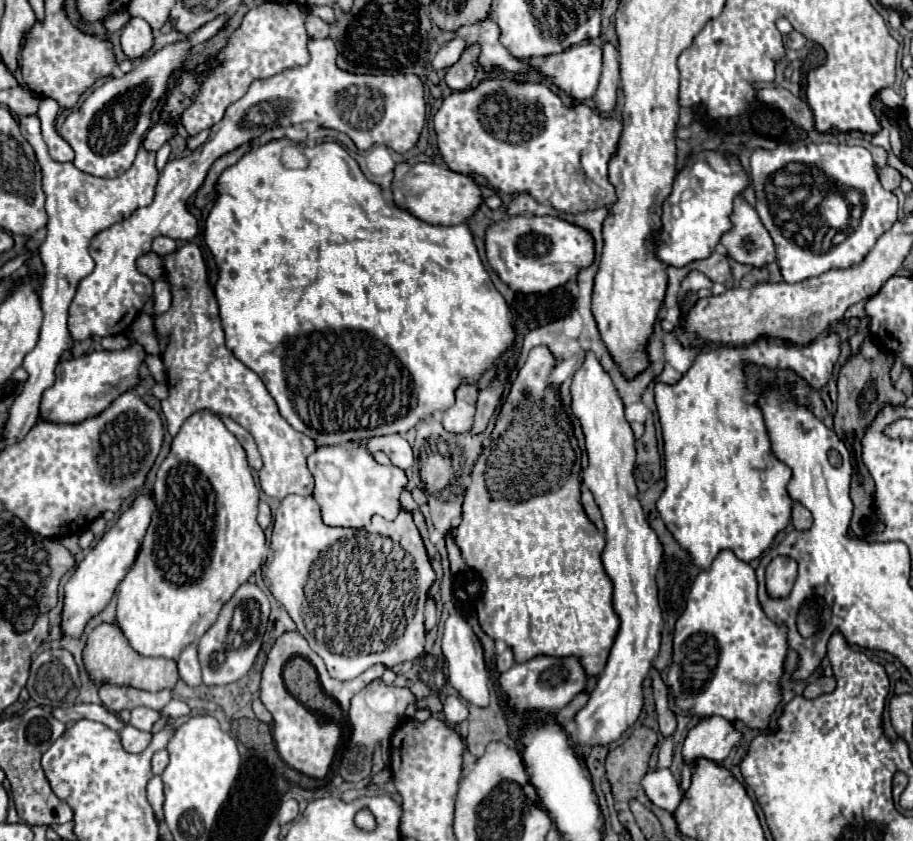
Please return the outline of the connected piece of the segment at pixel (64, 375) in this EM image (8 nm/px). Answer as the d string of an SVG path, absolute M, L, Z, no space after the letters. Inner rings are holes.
M130 342L124 350L100 350L90 352L80 358L62 360L56 368L56 384L48 388L42 396L40 416L56 424L78 424L86 418L104 412L122 392L136 390L140 384L140 366L144 364L146 350L138 342Z

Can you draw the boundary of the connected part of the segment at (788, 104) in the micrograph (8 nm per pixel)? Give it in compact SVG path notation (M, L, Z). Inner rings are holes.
M762 88L758 90L758 98L766 104L776 104L788 120L802 126L810 138L818 138L818 130L814 128L812 112L808 110L808 104L802 102L798 96L788 92L786 88Z

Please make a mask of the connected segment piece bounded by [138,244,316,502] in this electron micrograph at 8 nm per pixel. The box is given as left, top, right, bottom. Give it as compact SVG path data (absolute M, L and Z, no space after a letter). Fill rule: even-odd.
M186 244L182 246L180 250L176 250L174 254L166 256L166 258L160 258L156 256L154 252L142 256L138 260L138 270L146 276L150 276L152 280L158 280L158 278L168 278L168 282L172 284L172 306L166 314L160 314L154 322L156 330L160 334L166 334L170 332L170 344L166 348L166 354L164 354L164 366L168 370L168 388L170 388L170 396L166 400L162 400L162 412L168 420L168 432L170 436L176 436L180 426L184 424L184 420L188 416L192 416L194 412L198 412L200 408L208 408L210 412L216 412L216 414L224 414L224 416L230 416L232 420L236 420L242 428L246 428L260 454L262 454L262 460L264 460L264 468L260 470L260 486L264 490L266 496L274 498L274 500L284 500L286 496L290 494L302 494L302 496L308 496L312 494L314 490L314 480L312 480L312 474L310 470L306 468L306 458L316 450L316 444L314 440L310 440L308 436L304 436L302 432L294 430L278 412L272 396L266 392L266 386L262 384L262 380L258 378L258 374L254 374L250 368L246 368L240 360L234 358L232 352L226 350L224 346L224 330L222 330L222 324L220 324L220 316L218 316L218 302L208 286L208 280L206 280L206 266L204 266L204 258L202 258L202 252L196 244Z

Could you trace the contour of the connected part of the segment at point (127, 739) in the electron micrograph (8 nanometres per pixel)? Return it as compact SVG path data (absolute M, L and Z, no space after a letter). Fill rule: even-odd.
M124 726L124 728L120 730L120 738L122 738L122 746L124 746L126 752L138 754L138 752L142 752L142 750L150 744L152 734L150 734L150 732L136 730L134 726Z

